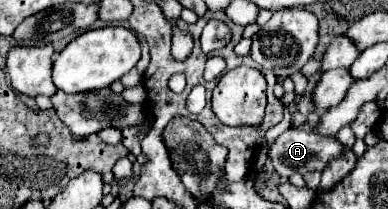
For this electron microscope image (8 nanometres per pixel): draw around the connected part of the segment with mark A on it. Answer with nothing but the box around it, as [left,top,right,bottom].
[269,129,345,175]

